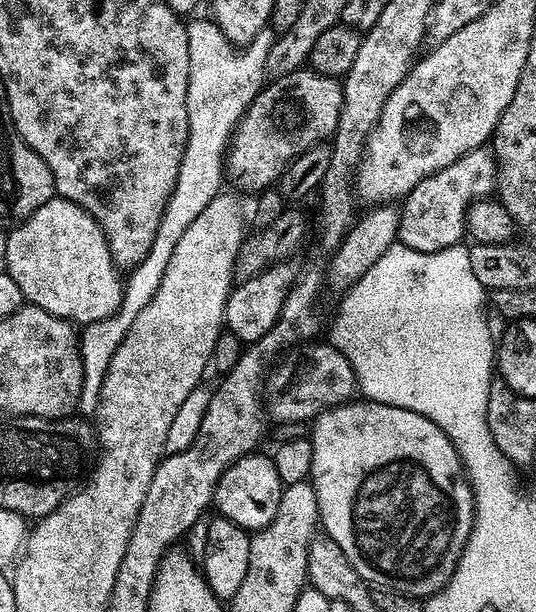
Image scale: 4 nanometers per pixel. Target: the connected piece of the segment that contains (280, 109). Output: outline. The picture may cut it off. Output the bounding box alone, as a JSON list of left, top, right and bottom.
[225,68,343,191]

